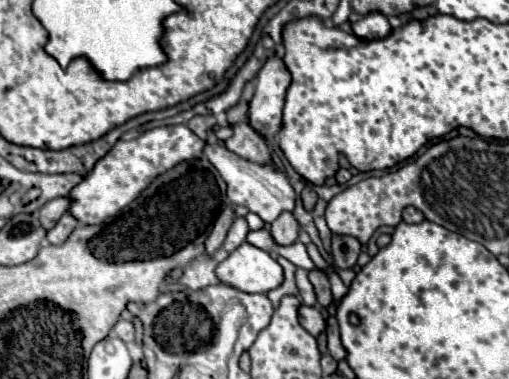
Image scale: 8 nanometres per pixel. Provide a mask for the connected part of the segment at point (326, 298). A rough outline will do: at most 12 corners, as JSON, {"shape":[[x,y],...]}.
{"shape":[[310,270],[318,304],[328,306],[332,302],[330,282],[326,272]]}

